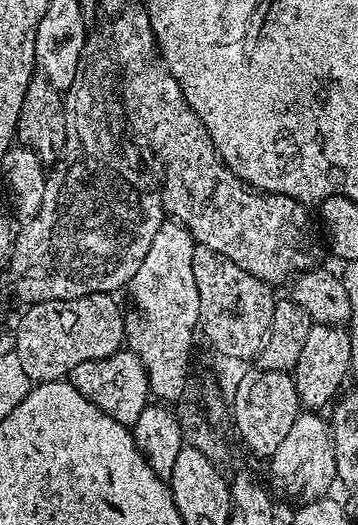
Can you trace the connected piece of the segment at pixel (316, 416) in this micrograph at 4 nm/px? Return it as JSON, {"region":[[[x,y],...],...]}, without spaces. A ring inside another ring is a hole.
{"region":[[[302,411],[295,423],[291,423],[291,431],[287,431],[283,443],[279,443],[279,451],[275,451],[271,458],[274,475],[293,497],[324,498],[330,492],[329,484],[334,484],[337,464],[333,450],[333,435],[329,432],[328,420],[321,416],[317,411]]]}

